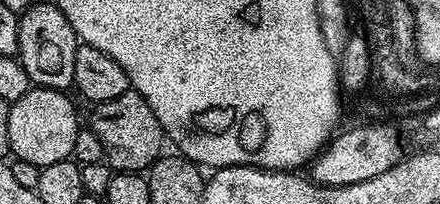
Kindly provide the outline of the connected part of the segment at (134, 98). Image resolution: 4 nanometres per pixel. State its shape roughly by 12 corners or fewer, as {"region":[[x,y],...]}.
{"region":[[128,88],[90,107],[112,171],[143,172],[164,153],[153,108]]}

